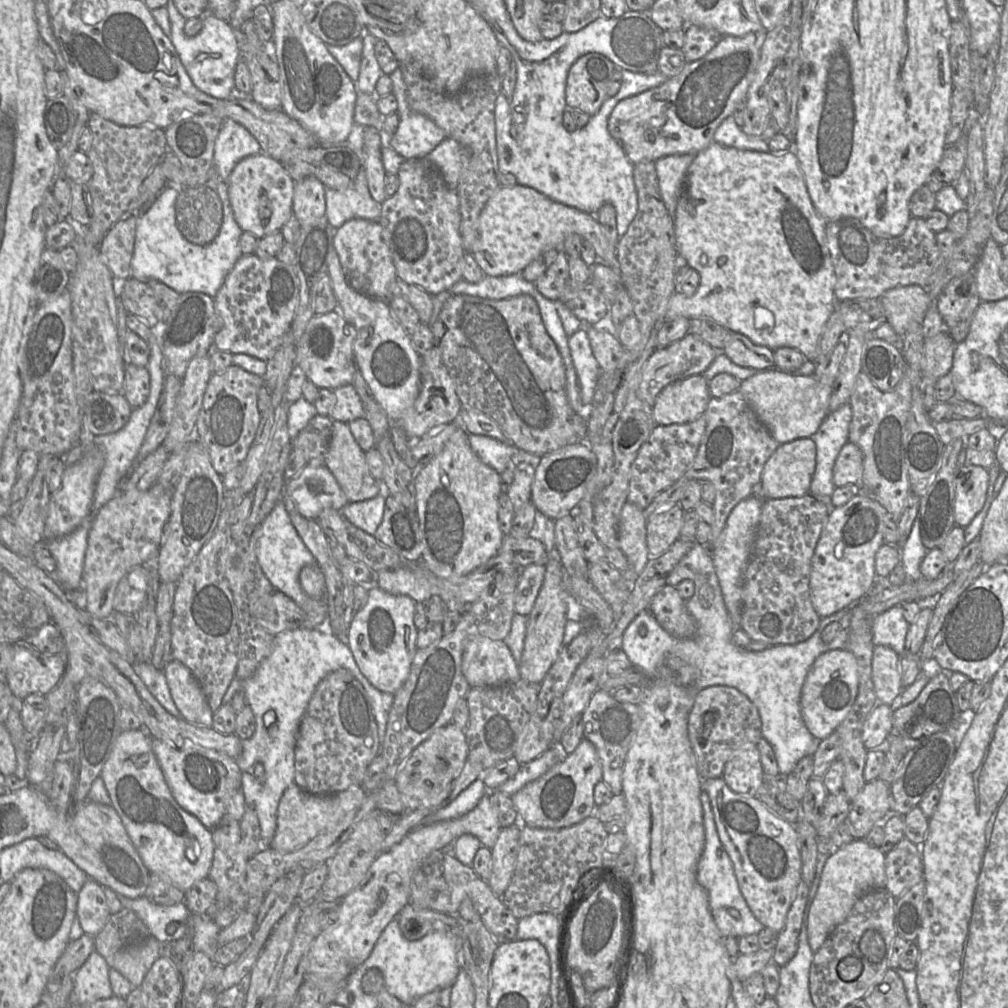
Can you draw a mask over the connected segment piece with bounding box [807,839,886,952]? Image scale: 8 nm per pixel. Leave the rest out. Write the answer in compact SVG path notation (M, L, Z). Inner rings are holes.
M854 839L842 847L831 849L808 914L808 942L813 952L823 945L836 926L845 921L864 894L886 888L885 857L880 847L870 846L864 839Z

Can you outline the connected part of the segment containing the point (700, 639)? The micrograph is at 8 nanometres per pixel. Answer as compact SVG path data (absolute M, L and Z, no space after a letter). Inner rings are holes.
M695 542L670 572L666 584L677 586L684 579L692 580L695 585L694 594L687 601L687 609L697 622L696 635L688 639L672 637L649 610L643 610L625 630L620 648L633 666L649 679L673 676L680 684L696 690L723 685L734 687L743 693L758 709L762 737L774 750L780 775L786 777L801 758L815 753L820 742L804 724L800 705L801 689L809 669L819 655L846 647L846 629L841 628L830 643L824 643L821 634L835 621L844 621L845 627L851 606L821 618L817 630L805 641L748 651L732 641L735 627L727 612L708 546ZM641 625L647 629L643 637L638 632Z

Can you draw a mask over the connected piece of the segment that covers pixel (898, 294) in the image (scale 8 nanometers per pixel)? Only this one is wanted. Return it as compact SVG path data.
M908 285L892 288L880 298L885 310L887 323L889 323L899 337L903 337L912 321L923 321L928 309L934 305L927 290L919 285Z

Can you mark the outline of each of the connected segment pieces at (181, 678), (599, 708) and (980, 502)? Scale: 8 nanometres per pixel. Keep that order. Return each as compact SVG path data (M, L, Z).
M170 660L163 671L181 717L192 724L211 727L213 712L192 672L178 660Z
M597 689L581 718L583 737L592 742L597 750L602 767L602 781L608 785L613 794L622 793L622 773L626 755L640 722L639 705L617 701L612 693Z
M962 465L955 478L954 515L956 525L965 528L983 508L989 483L988 470L982 466Z

